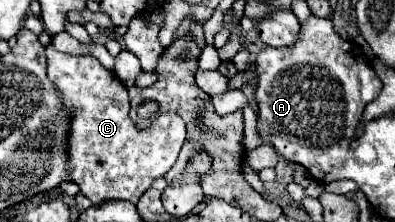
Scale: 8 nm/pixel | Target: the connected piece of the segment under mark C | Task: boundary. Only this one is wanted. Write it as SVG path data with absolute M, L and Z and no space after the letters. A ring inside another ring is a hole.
M52 44L46 48L46 60L48 60L48 80L58 88L60 100L62 100L62 110L68 116L68 134L66 134L66 166L70 170L70 178L74 184L80 186L80 192L92 200L92 204L102 204L104 200L128 200L136 204L140 196L150 188L150 184L166 176L168 170L174 166L178 152L184 144L186 138L186 128L184 120L174 114L160 114L152 128L148 130L136 130L132 124L128 110L128 92L116 80L116 74L106 70L94 56L82 54L82 56L70 56L70 54L60 54L52 48Z

